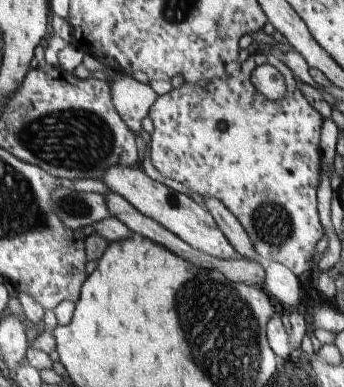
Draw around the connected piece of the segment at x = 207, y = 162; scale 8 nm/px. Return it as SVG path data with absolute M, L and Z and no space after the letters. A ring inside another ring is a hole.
M254 52L241 64L240 72L234 74L234 76L230 76L230 78L216 78L212 82L200 80L198 84L188 84L185 82L181 88L172 89L168 93L159 96L155 104L152 105L151 113L148 116L154 124L154 131L151 134L150 141L150 156L154 168L162 176L180 182L180 184L183 184L186 188L203 198L213 197L220 200L226 206L226 209L240 222L244 230L246 230L255 252L260 256L262 261L275 261L284 264L296 277L300 278L302 272L306 272L308 266L311 266L310 258L312 258L312 252L314 252L318 240L322 238L322 226L320 226L318 208L316 208L316 190L318 190L318 184L320 184L320 164L322 164L322 154L320 154L322 116L316 112L315 107L296 88L296 80L292 76L292 70L288 70L286 65L282 64L282 61L276 60L275 56L271 53L260 54L260 52ZM264 64L272 64L272 66L275 66L280 71L280 74L283 74L287 88L284 98L280 98L280 100L268 100L250 82L253 70Z

